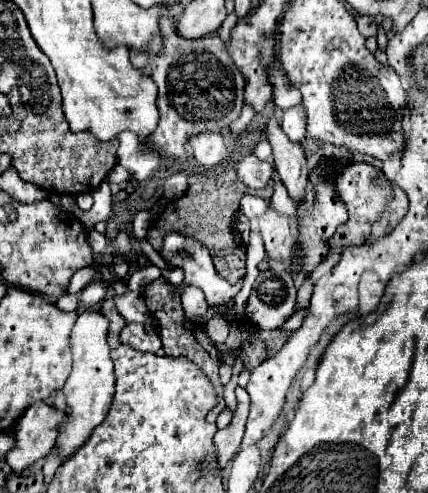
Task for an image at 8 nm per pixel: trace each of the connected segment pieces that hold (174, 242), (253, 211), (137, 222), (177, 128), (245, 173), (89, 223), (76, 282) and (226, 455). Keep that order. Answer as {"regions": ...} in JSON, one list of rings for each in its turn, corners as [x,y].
{"regions":[[[[170,233],[170,235],[164,239],[164,249],[162,249],[160,255],[162,255],[168,263],[172,263],[174,267],[180,267],[180,269],[184,271],[184,281],[186,281],[186,285],[196,285],[196,287],[200,287],[200,289],[204,291],[208,305],[226,305],[226,303],[240,291],[245,281],[245,276],[240,278],[235,285],[230,285],[228,281],[224,281],[224,279],[216,273],[208,249],[206,249],[202,243],[192,241],[190,237],[180,235],[180,233]]],[[[245,195],[240,201],[240,211],[249,219],[259,216],[266,212],[268,209],[268,202],[261,197],[254,195]]],[[[138,211],[132,223],[132,239],[134,241],[142,241],[146,237],[148,231],[148,219],[150,219],[150,211]]],[[[168,15],[160,17],[160,35],[162,35],[162,51],[160,53],[142,53],[132,49],[130,61],[136,69],[150,75],[158,85],[158,111],[160,123],[152,133],[152,147],[170,157],[170,159],[186,159],[186,143],[192,133],[200,131],[224,131],[242,111],[244,105],[244,77],[236,69],[230,59],[224,41],[216,33],[208,37],[188,41],[184,37],[176,37],[172,33],[172,19]]],[[[246,155],[240,161],[236,161],[236,173],[238,181],[242,181],[246,187],[260,189],[266,187],[272,175],[272,165],[268,161],[260,161],[254,155]]],[[[104,181],[96,191],[94,191],[94,207],[90,211],[80,211],[78,207],[72,211],[86,229],[92,229],[98,221],[110,221],[116,215],[116,207],[112,205],[112,193],[108,183]]],[[[94,265],[84,269],[84,271],[80,271],[80,273],[76,273],[74,279],[68,285],[68,293],[80,293],[96,277],[96,273],[98,273],[98,267],[94,267]]],[[[236,387],[236,397],[238,397],[238,409],[232,417],[232,423],[226,429],[220,429],[214,435],[214,447],[216,447],[216,459],[220,469],[234,457],[234,453],[238,451],[240,443],[242,443],[242,435],[244,435],[244,423],[248,417],[248,393],[242,387]]]]}

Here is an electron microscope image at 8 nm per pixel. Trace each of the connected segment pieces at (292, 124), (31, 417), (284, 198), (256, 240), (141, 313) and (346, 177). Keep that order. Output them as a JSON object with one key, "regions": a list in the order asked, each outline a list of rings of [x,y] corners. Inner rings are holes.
{"regions":[[[[298,105],[282,113],[282,129],[290,141],[302,141],[306,135],[306,113],[304,107]]],[[[36,401],[26,409],[16,427],[16,443],[6,455],[6,461],[16,475],[22,475],[38,459],[50,453],[62,421],[64,413],[52,409],[44,401]]],[[[276,181],[276,183],[274,183],[270,205],[272,205],[278,213],[284,213],[284,215],[288,215],[288,217],[292,217],[292,219],[294,219],[294,215],[296,215],[296,203],[290,199],[290,195],[288,195],[286,187],[284,187],[280,181]]],[[[252,233],[250,235],[250,243],[248,243],[248,275],[246,275],[246,281],[252,281],[258,277],[258,269],[256,265],[264,259],[264,245],[262,245],[262,237]]],[[[124,293],[124,295],[114,295],[116,309],[128,323],[146,323],[148,321],[148,309],[144,305],[142,295],[138,293]]],[[[352,163],[350,167],[340,169],[340,173],[334,177],[334,187],[338,191],[338,195],[342,197],[342,201],[346,203],[348,209],[348,221],[344,225],[340,225],[334,233],[334,237],[330,239],[330,253],[334,253],[336,249],[344,249],[348,245],[360,245],[366,243],[366,239],[370,237],[370,227],[376,221],[376,217],[380,217],[380,209],[384,209],[384,205],[392,199],[392,189],[390,189],[390,181],[384,177],[384,173],[368,163]]]]}

